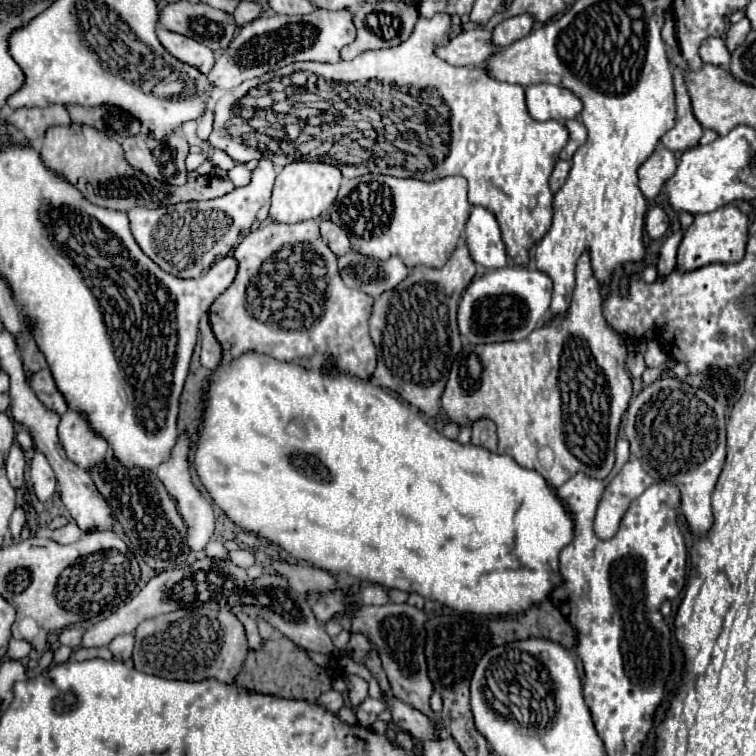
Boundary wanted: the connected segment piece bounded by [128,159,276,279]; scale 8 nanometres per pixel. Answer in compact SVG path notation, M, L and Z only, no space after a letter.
M260 159L260 167L252 173L250 185L234 189L224 197L212 201L164 205L158 209L134 207L128 211L132 235L138 241L140 249L162 271L182 279L200 277L216 259L226 257L228 251L238 243L240 235L254 225L258 209L270 201L274 177L274 165L268 159Z

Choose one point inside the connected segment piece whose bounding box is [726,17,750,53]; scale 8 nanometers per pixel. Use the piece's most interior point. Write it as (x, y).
(736, 34)

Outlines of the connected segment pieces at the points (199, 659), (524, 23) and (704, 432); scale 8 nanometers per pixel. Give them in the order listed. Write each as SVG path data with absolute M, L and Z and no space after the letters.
M198 607L178 609L174 613L142 621L136 629L136 647L132 659L134 667L148 675L174 681L216 679L230 685L240 673L246 653L246 633L234 613Z
M528 13L506 19L506 21L502 21L500 25L494 27L494 31L492 31L492 45L508 47L510 43L526 37L532 31L532 25L534 25L534 19Z
M662 377L630 401L624 433L630 441L630 453L638 457L644 471L654 481L680 489L682 513L692 533L708 533L712 527L710 497L726 459L724 407L704 389L692 387L676 377Z

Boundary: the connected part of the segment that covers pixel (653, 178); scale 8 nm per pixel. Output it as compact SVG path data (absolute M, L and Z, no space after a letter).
M658 147L638 169L638 179L640 179L640 189L648 199L654 199L662 185L664 179L674 175L676 169L676 157L672 151Z

